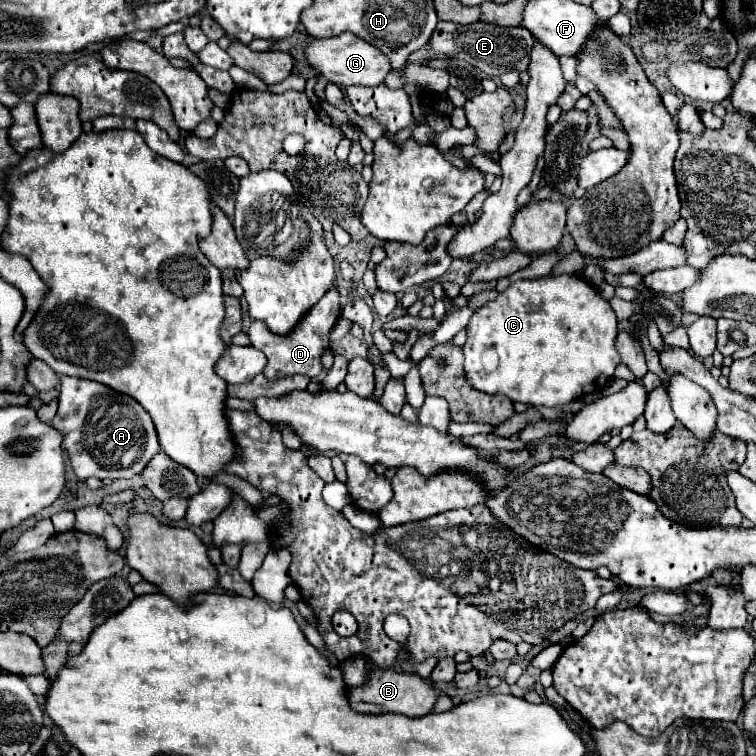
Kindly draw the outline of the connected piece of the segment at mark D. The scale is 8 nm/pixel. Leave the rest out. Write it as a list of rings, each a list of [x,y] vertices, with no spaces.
[[[330,289],[310,309],[310,313],[300,321],[300,325],[290,335],[286,335],[286,337],[278,337],[274,333],[270,333],[270,329],[262,321],[254,321],[250,325],[248,337],[250,337],[250,343],[256,349],[260,349],[266,355],[266,359],[268,359],[264,375],[270,381],[284,379],[284,377],[290,377],[290,375],[316,377],[322,371],[322,355],[330,347],[330,339],[328,337],[330,337],[330,331],[332,331],[332,327],[334,327],[338,317],[340,317],[340,295],[338,295],[336,289]]]

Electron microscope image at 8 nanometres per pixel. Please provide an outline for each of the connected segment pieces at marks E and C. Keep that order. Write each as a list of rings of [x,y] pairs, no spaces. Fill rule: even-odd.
[[[438,21],[430,47],[436,53],[444,53],[452,59],[462,59],[470,63],[472,67],[484,71],[488,77],[498,77],[508,71],[526,71],[530,63],[530,51],[532,51],[534,37],[528,33],[528,29],[522,27],[496,27],[488,25],[484,21],[472,23],[472,25],[456,25],[450,21]]]
[[[550,275],[532,281],[516,281],[494,301],[476,309],[468,323],[468,341],[464,345],[464,369],[468,383],[484,393],[502,393],[512,401],[532,407],[556,407],[570,403],[586,393],[600,391],[614,369],[620,365],[620,353],[614,347],[618,335],[618,317],[610,303],[578,275]]]

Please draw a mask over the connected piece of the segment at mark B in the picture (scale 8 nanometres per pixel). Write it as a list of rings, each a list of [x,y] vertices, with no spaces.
[[[374,669],[368,675],[366,685],[352,689],[350,705],[354,711],[360,711],[360,713],[400,713],[408,717],[424,717],[432,713],[440,695],[442,691],[438,691],[430,681],[414,673],[394,671],[394,669]]]

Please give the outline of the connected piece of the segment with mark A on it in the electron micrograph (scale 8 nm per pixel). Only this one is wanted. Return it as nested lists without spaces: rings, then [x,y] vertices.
[[[60,377],[58,413],[52,427],[62,431],[64,449],[82,481],[88,477],[130,479],[142,473],[144,465],[160,451],[152,419],[136,399],[82,377]]]

